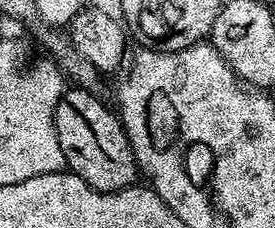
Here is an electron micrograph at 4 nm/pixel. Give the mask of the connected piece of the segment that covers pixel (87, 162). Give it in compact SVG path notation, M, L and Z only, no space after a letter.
M73 85L62 95L53 114L59 149L63 149L66 168L96 191L122 191L138 182L139 168L120 118L93 96L92 90Z

